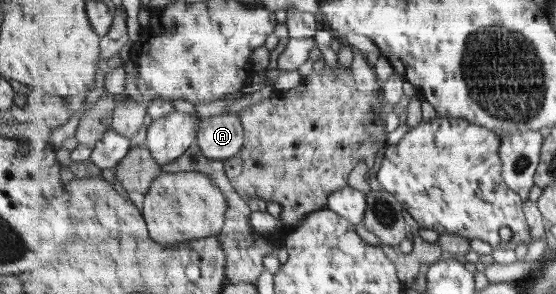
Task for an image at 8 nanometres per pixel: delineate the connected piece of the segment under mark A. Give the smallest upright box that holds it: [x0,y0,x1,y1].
[197,112,244,161]

